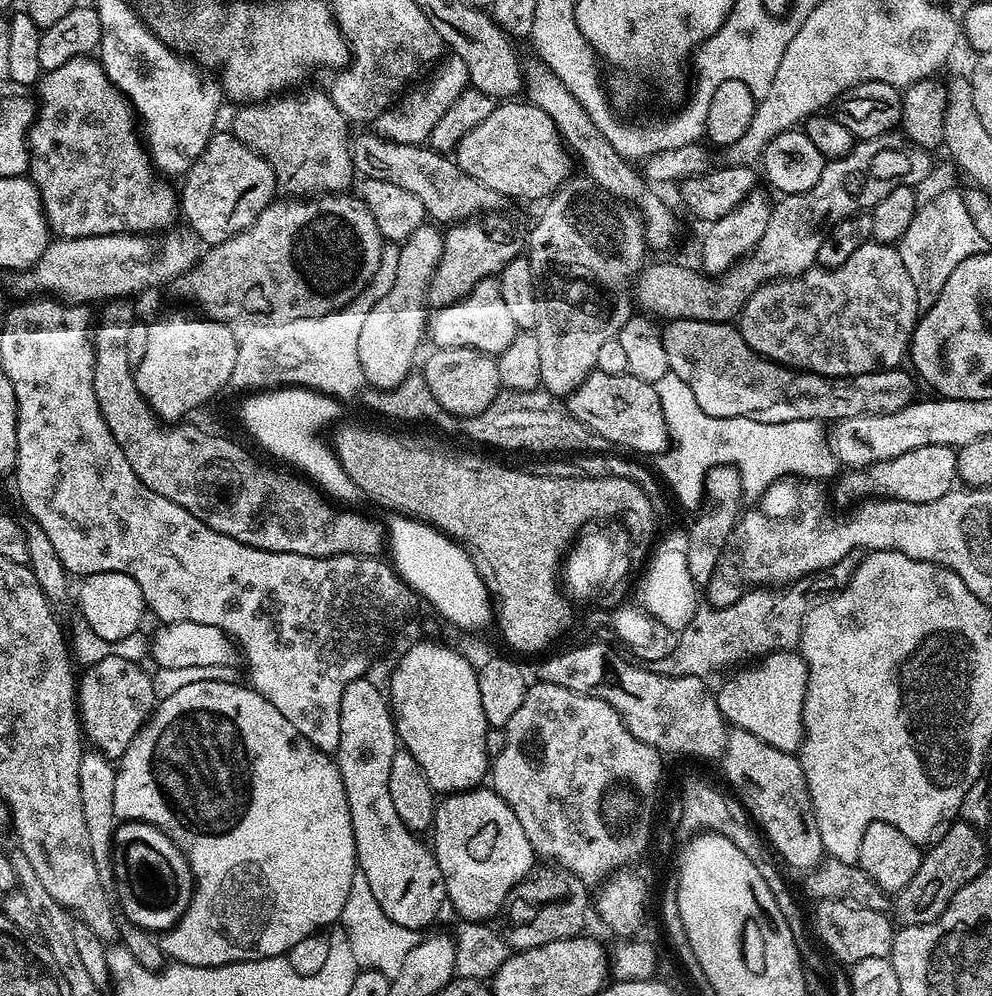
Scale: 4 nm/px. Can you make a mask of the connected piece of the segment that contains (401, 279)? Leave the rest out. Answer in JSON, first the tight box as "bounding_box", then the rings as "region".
{"bounding_box":[358,222,444,388],"region":[[[425,222],[410,238],[399,245],[397,251],[397,273],[394,284],[390,286],[378,302],[365,314],[362,330],[358,334],[358,358],[361,359],[361,370],[365,381],[374,388],[393,388],[398,386],[413,371],[412,363],[416,360],[416,351],[420,348],[420,339],[426,336],[426,299],[428,283],[444,253],[444,235],[435,223]]]}

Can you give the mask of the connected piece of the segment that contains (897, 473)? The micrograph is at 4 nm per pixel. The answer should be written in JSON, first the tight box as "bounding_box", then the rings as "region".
{"bounding_box":[840,446,957,502],"region":[[[922,446],[898,458],[883,460],[869,468],[848,470],[840,480],[840,492],[851,502],[865,498],[891,498],[906,502],[934,502],[952,491],[957,483],[956,449],[950,446]]]}

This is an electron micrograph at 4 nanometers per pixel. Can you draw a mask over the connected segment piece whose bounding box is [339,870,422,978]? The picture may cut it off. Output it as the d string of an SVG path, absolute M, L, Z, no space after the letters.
M358 870L352 879L350 894L346 894L346 906L342 906L342 914L339 923L346 930L350 938L350 950L354 950L354 958L361 969L372 968L381 971L389 978L402 970L402 962L406 962L406 954L414 950L414 946L421 940L422 936L415 928L398 926L378 906L378 898L374 898L370 890L370 882L366 882L366 874Z

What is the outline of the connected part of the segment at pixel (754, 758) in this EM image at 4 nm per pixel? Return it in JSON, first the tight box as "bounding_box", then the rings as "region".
{"bounding_box":[723,727,826,870],"region":[[[733,727],[728,733],[723,764],[724,776],[732,783],[731,791],[758,825],[775,855],[792,868],[811,870],[817,867],[826,853],[822,846],[822,834],[818,834],[818,822],[799,759],[793,753],[783,752],[754,738],[754,734],[746,730]]]}

